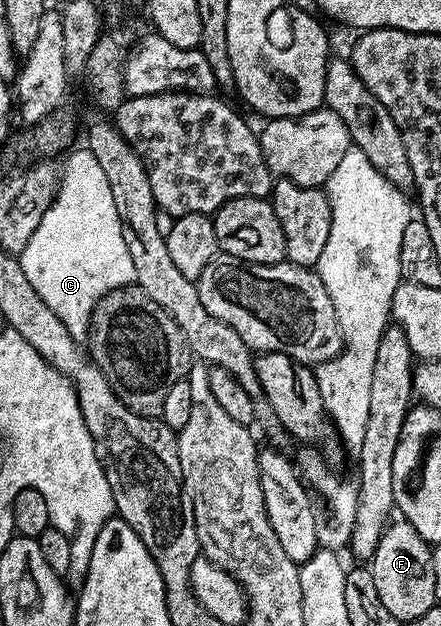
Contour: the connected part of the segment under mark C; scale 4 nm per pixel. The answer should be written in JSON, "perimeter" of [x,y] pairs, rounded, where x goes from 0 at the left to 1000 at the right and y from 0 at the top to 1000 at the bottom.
{"perimeter":[[[193,236],[161,238],[145,254],[150,267],[136,272],[132,310],[100,339],[91,364],[63,383],[45,417],[73,460],[91,466],[91,479],[136,505],[163,538],[184,542],[202,529],[204,506],[224,479],[263,460],[297,455],[304,430],[227,256]]]}

